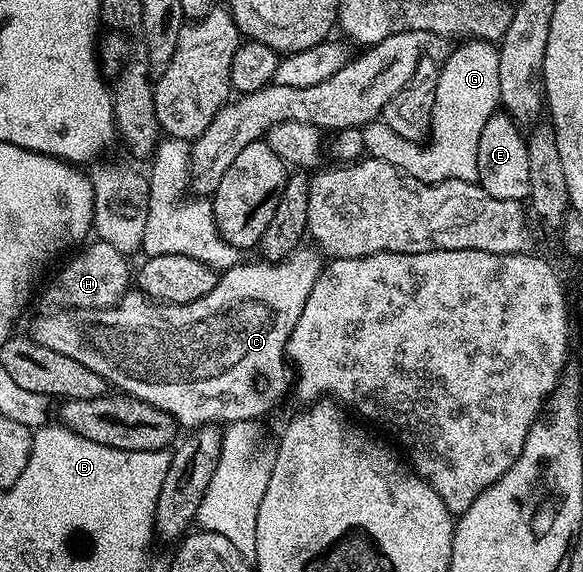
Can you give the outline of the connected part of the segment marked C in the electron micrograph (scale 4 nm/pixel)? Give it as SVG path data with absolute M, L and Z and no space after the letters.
M303 243L289 256L284 257L282 261L262 264L247 265L247 263L240 263L232 269L223 271L217 287L213 287L213 291L209 291L209 295L201 295L201 299L197 299L193 303L168 305L162 301L156 301L148 297L145 293L128 291L124 293L120 301L115 305L109 306L108 309L59 309L58 311L51 311L51 314L44 321L36 323L33 340L37 344L49 347L53 351L61 351L61 355L69 355L69 359L77 359L77 363L85 363L85 367L89 367L89 371L97 371L97 375L105 378L108 386L126 393L129 397L136 397L153 407L157 407L161 411L165 411L180 426L191 425L187 427L198 427L212 423L261 419L263 418L261 416L268 411L271 401L259 390L259 385L255 380L266 369L271 369L274 365L281 363L284 364L287 340L293 331L293 327L297 327L297 319L301 319L301 311L305 307L305 299L309 299L309 291L313 291L313 283L317 283L317 279L321 275L325 264L325 257L318 248Z

